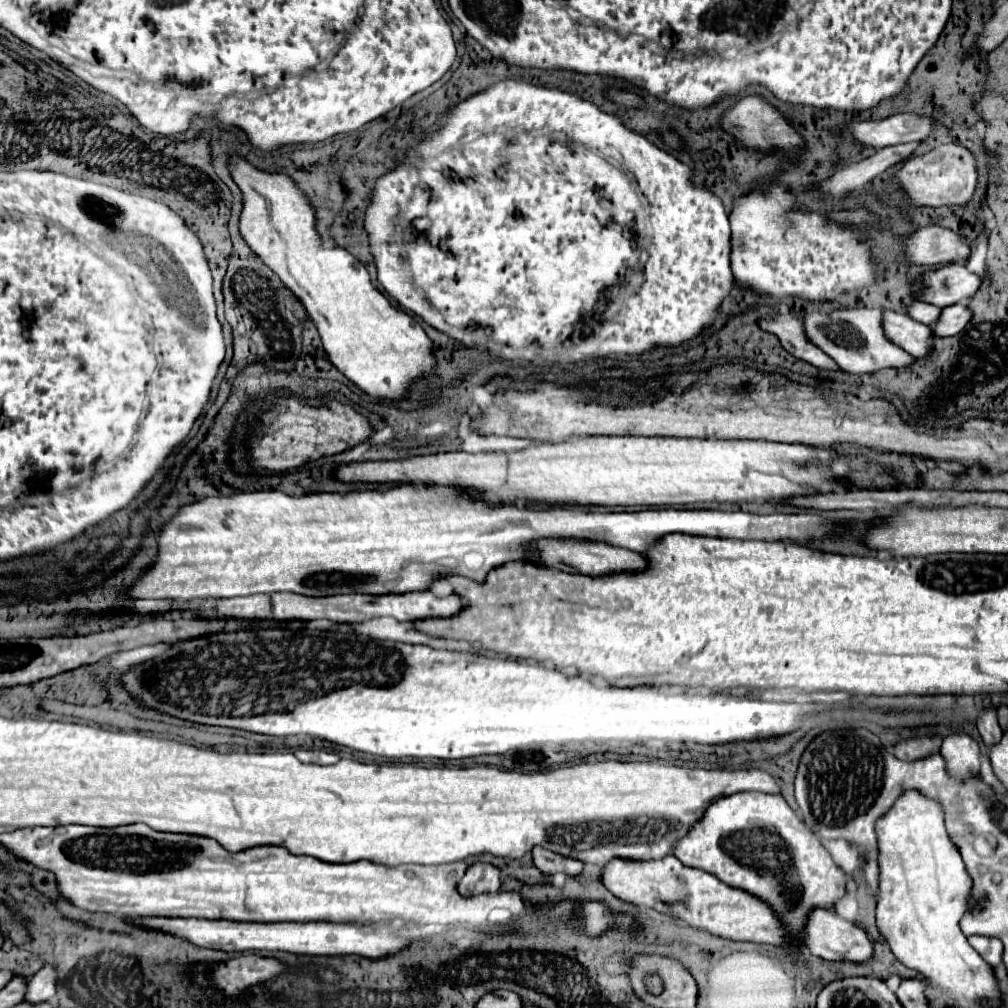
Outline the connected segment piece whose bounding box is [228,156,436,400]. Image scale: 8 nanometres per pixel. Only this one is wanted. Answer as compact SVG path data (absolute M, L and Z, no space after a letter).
M230 156L228 172L242 192L242 214L240 234L252 252L282 280L282 284L300 300L308 318L316 326L324 350L330 362L346 374L356 386L378 400L400 400L406 398L410 382L418 376L426 376L434 368L432 342L422 326L404 310L396 308L372 282L366 266L342 248L324 248L322 238L316 230L316 208L310 198L298 188L288 174L266 172L244 158Z

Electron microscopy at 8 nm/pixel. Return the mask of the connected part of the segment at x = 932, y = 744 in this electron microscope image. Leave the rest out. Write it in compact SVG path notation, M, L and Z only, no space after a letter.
M916 736L894 744L894 756L900 760L918 760L940 748L940 736Z

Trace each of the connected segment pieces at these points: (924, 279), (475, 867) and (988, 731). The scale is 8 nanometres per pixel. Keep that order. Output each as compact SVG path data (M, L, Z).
M946 264L938 270L926 270L914 280L912 298L938 308L952 306L956 302L966 302L980 288L982 278L972 274L962 264Z
M482 862L472 864L466 870L464 878L458 882L458 892L462 892L462 896L476 896L498 890L500 890L500 870L492 864Z
M980 712L978 730L980 730L980 736L982 736L986 746L996 744L1002 736L1002 730L1000 730L998 720L996 720L996 712Z

